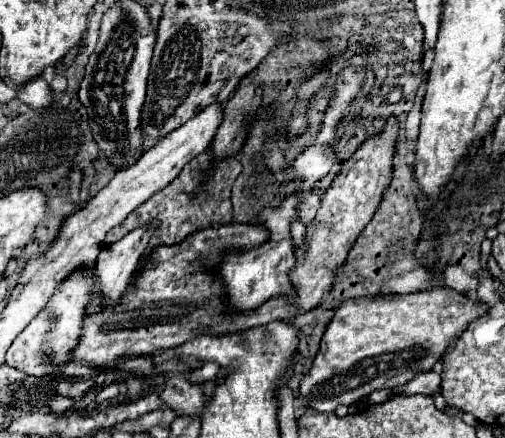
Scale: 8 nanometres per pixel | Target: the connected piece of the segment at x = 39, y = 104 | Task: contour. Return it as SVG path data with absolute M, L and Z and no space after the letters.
M35 76L29 82L25 82L23 86L19 86L17 88L17 98L21 102L29 104L31 108L45 108L53 100L49 84L43 80L43 76Z

